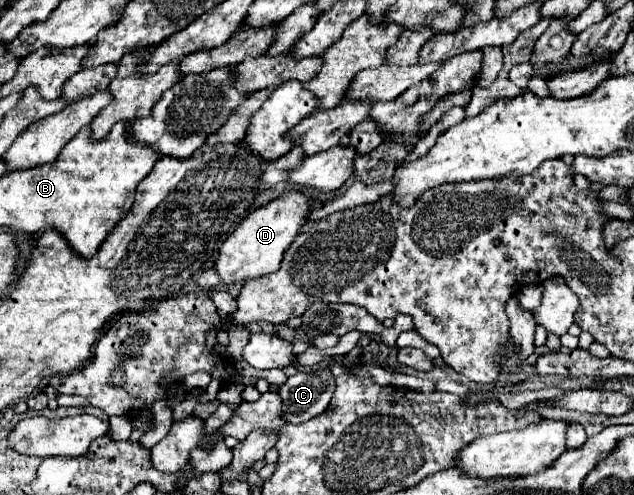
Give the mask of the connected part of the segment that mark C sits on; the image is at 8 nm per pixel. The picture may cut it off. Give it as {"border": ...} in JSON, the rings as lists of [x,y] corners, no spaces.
{"border":[[[330,369],[318,373],[296,373],[278,389],[282,397],[282,419],[288,423],[304,423],[318,417],[328,407],[336,383]]]}

